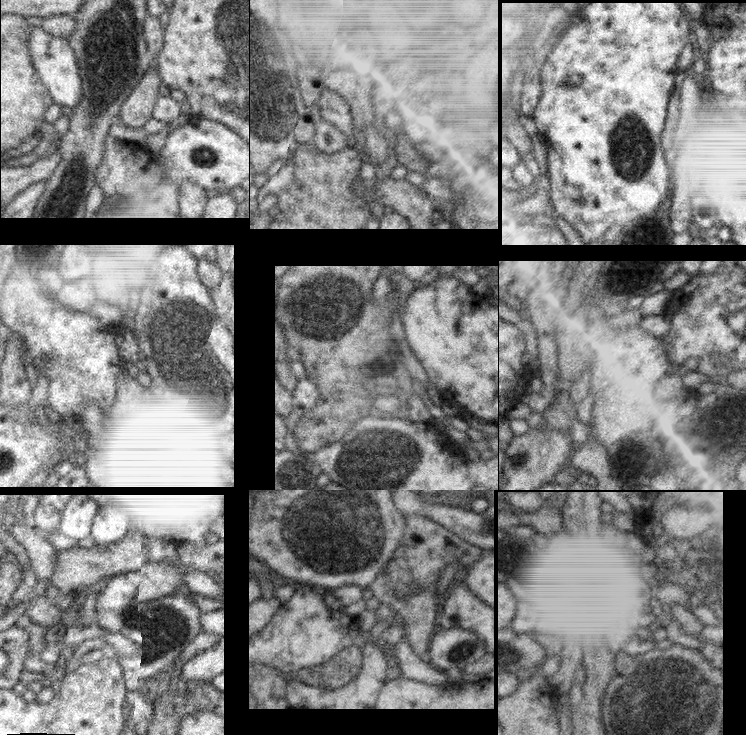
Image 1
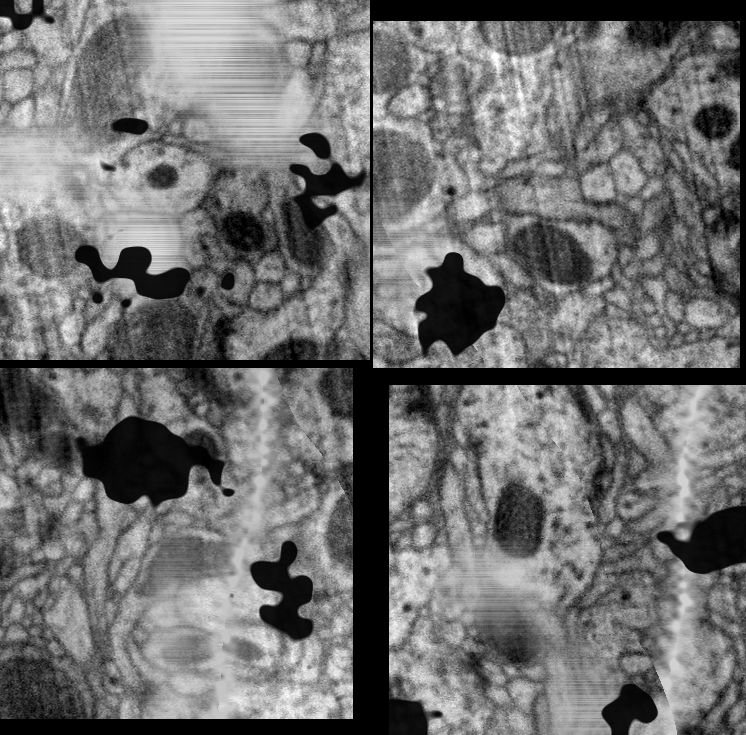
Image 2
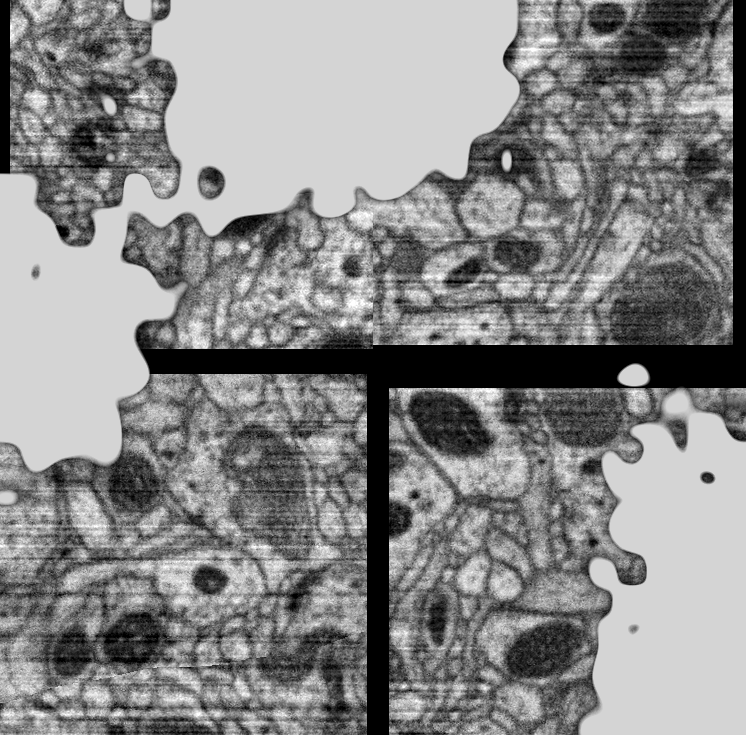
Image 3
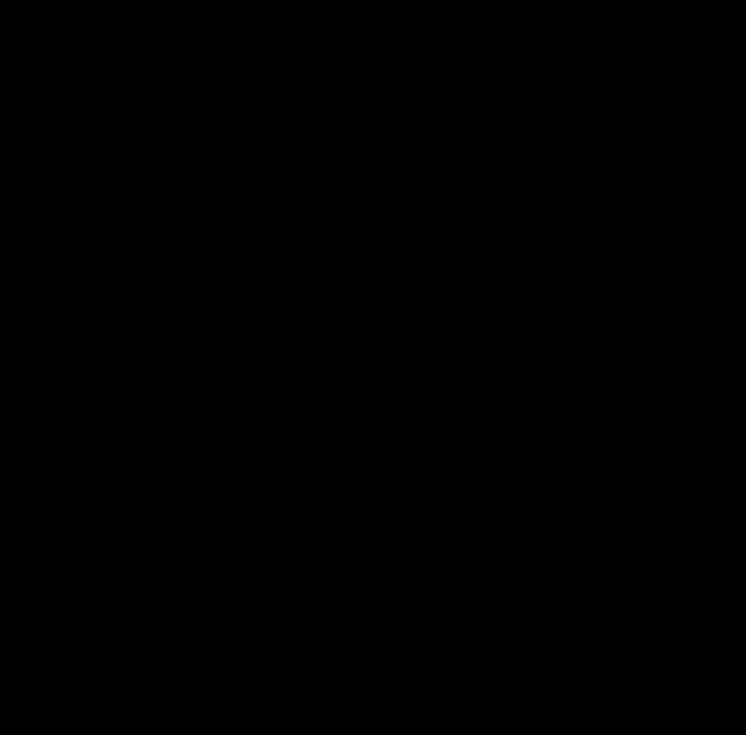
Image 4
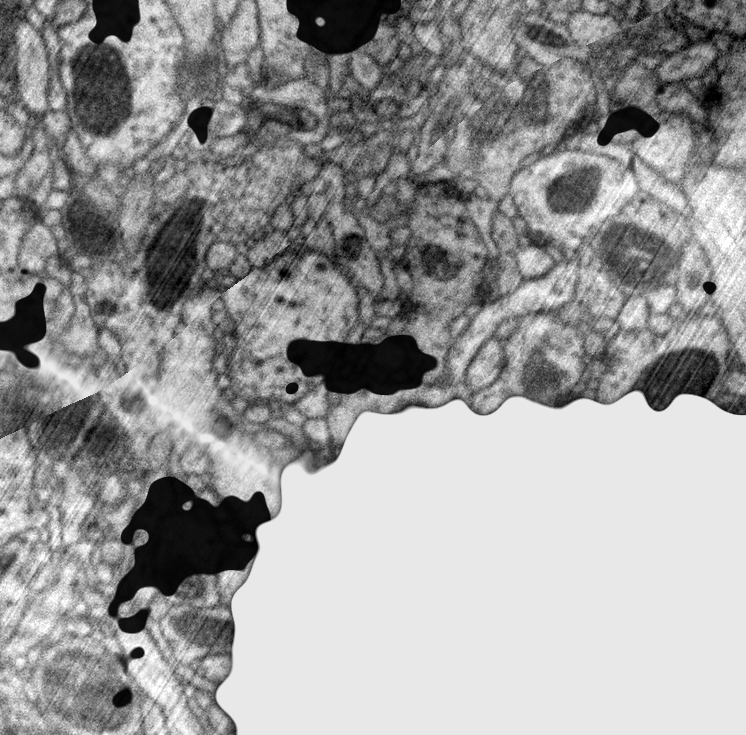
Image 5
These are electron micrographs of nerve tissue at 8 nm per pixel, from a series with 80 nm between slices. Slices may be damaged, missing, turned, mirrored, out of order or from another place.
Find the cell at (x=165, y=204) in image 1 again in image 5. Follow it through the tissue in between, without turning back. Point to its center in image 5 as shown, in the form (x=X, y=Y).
(x=594, y=290)

